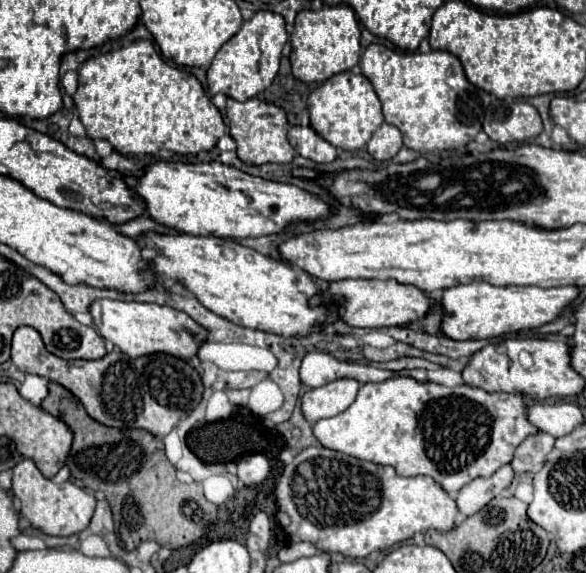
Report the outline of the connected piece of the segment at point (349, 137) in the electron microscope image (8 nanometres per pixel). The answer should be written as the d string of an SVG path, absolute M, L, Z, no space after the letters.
M340 72L316 88L308 96L308 112L310 126L332 146L342 150L360 150L384 122L382 106L370 80L358 72Z

